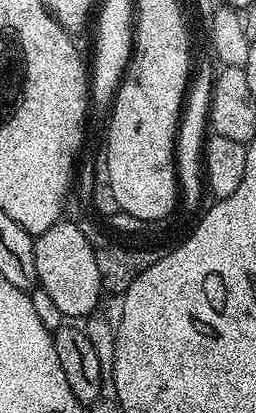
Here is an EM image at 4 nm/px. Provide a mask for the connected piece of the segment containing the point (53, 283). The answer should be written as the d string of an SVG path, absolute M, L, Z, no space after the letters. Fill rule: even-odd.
M67 219L51 225L45 233L35 238L35 242L34 267L39 288L44 289L50 299L54 299L58 311L62 311L65 318L87 318L102 296L101 277L95 259L97 246L91 245L87 235Z

